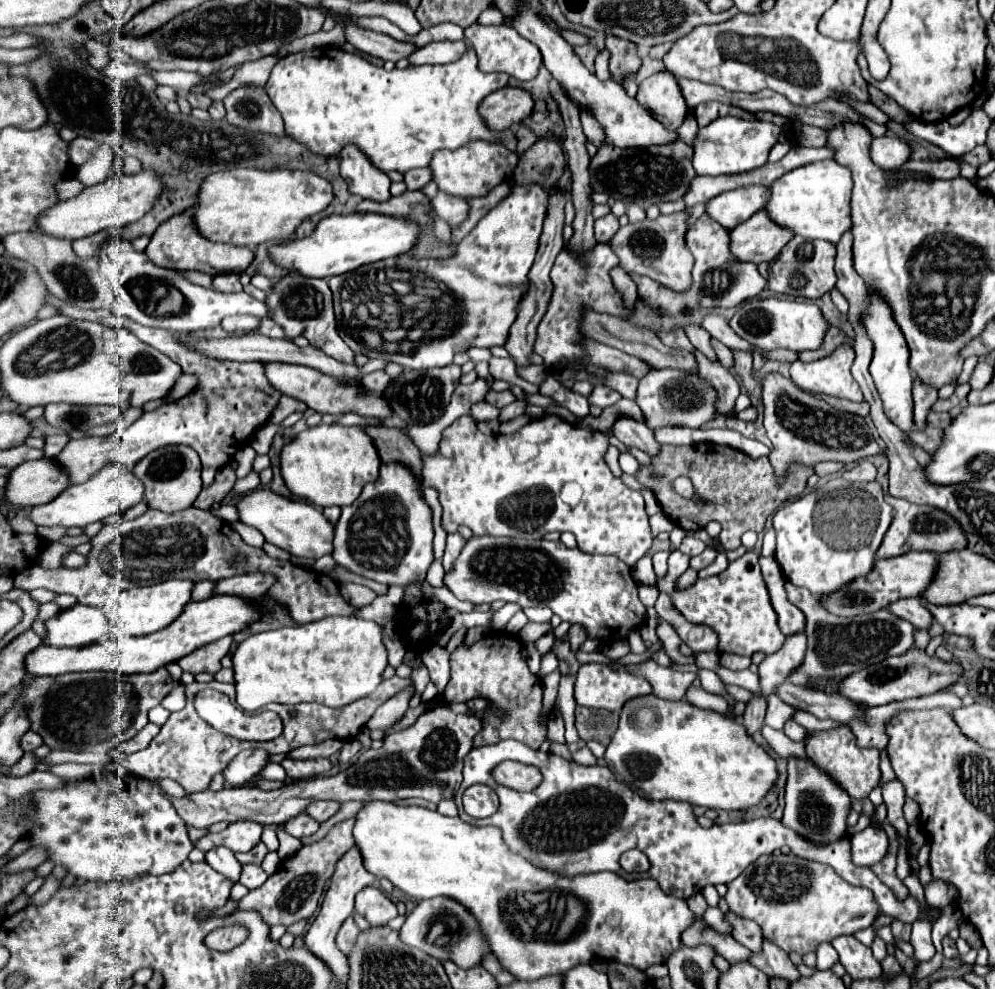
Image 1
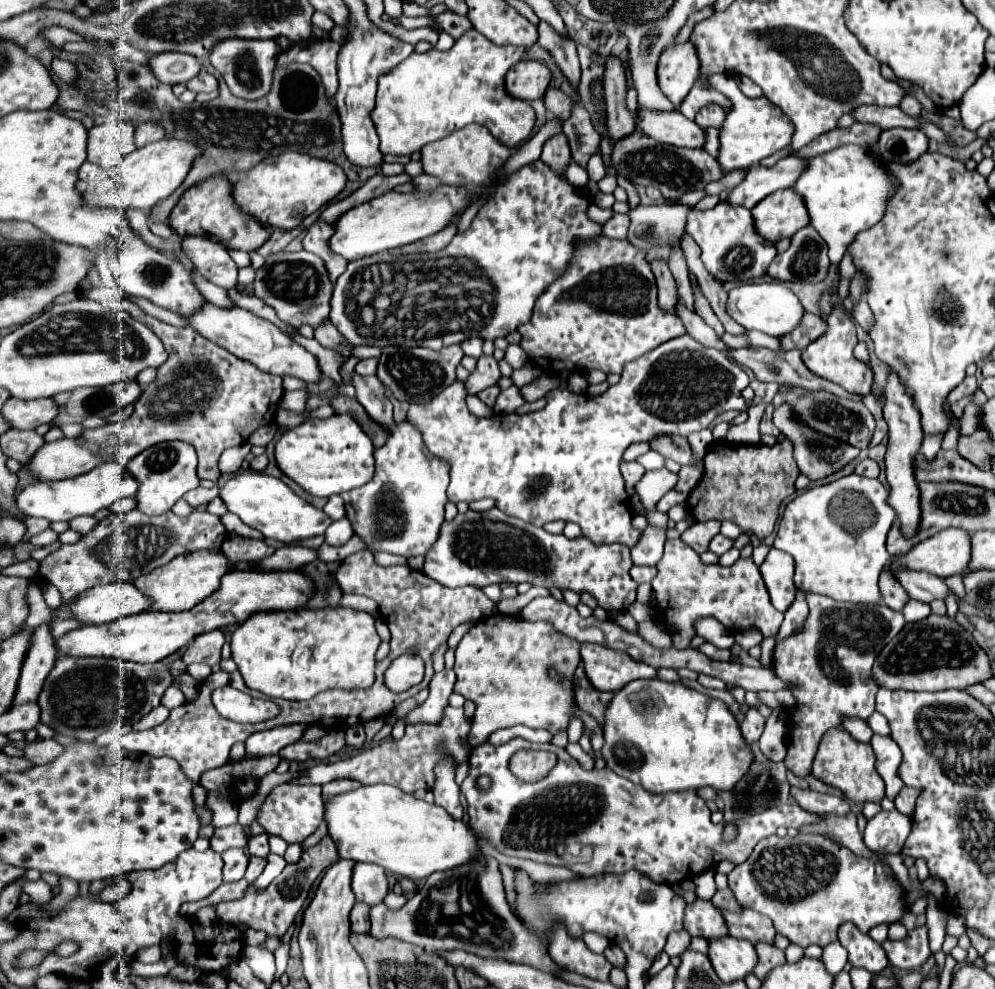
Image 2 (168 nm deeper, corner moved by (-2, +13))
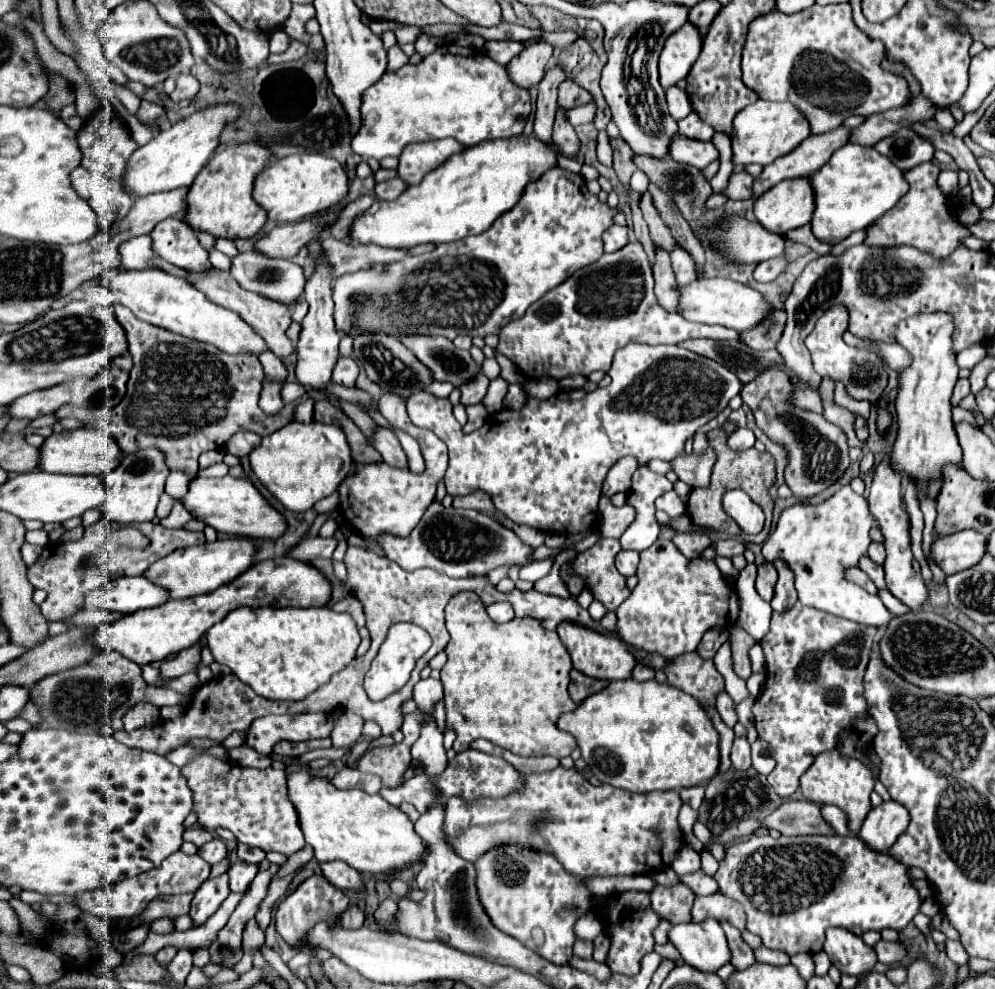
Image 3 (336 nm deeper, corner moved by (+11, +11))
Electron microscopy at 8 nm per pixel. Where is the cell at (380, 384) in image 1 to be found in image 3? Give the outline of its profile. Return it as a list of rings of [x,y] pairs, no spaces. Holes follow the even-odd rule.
[[[339,356],[337,366],[333,370],[333,382],[341,386],[355,386],[355,378],[359,374],[359,366],[349,356]]]

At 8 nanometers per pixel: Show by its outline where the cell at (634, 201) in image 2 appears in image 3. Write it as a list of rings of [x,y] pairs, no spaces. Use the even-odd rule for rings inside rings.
[[[605,130],[599,131],[597,137],[598,160],[605,165],[612,165],[613,149],[610,144],[610,137]],[[610,155],[610,156],[609,156]]]

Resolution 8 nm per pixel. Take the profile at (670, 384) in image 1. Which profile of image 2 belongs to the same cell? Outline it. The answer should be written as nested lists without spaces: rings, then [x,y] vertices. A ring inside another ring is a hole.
[[[690,336],[672,338],[670,342],[660,344],[648,354],[640,356],[634,362],[624,366],[622,378],[618,384],[610,386],[600,396],[588,394],[572,394],[566,388],[556,388],[546,394],[548,404],[530,414],[496,414],[492,418],[478,418],[466,406],[466,388],[462,382],[454,382],[442,394],[438,394],[428,404],[412,404],[408,410],[408,422],[422,434],[424,446],[436,458],[442,458],[450,466],[450,484],[448,484],[448,502],[474,502],[482,498],[492,498],[496,508],[504,514],[530,522],[534,526],[544,526],[552,520],[576,522],[582,528],[582,534],[594,544],[624,544],[632,550],[634,564],[656,566],[664,554],[666,542],[666,514],[656,512],[656,500],[662,498],[674,484],[676,474],[672,472],[646,472],[642,480],[634,486],[640,494],[646,510],[650,526],[642,530],[634,530],[632,512],[630,512],[630,496],[626,490],[626,482],[620,474],[620,458],[628,444],[640,440],[652,440],[658,434],[680,434],[688,436],[690,432],[704,430],[710,422],[726,412],[726,410],[746,410],[746,402],[742,398],[742,390],[748,386],[746,372],[732,364],[724,352],[714,348],[704,348]]]

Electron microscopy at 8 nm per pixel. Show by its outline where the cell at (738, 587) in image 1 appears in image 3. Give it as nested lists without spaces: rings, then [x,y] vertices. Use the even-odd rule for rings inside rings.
[[[659,538],[641,552],[637,578],[639,584],[631,596],[615,610],[617,634],[637,650],[673,658],[683,652],[693,652],[705,630],[737,624],[739,596],[719,572],[715,560],[689,560],[671,540]]]

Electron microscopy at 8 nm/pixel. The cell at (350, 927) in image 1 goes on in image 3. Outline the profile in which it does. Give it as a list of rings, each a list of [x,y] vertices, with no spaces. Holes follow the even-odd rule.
[[[351,906],[351,908],[347,908],[347,910],[343,912],[341,918],[343,918],[343,920],[340,921],[343,928],[361,928],[363,922],[365,922],[365,914],[363,914],[363,910],[359,910],[359,906]]]

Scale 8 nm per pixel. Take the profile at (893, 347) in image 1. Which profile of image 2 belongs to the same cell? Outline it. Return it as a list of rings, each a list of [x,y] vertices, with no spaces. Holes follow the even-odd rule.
[[[894,370],[888,372],[888,380],[884,388],[884,420],[888,422],[888,428],[890,428],[888,454],[886,454],[886,478],[890,484],[888,504],[896,510],[902,532],[906,536],[914,536],[918,530],[918,520],[920,520],[920,504],[918,504],[918,486],[914,480],[912,458],[920,450],[924,434],[922,434],[918,408],[914,406],[914,398],[910,398],[910,392],[906,390],[906,386],[902,386],[902,378],[898,378]]]

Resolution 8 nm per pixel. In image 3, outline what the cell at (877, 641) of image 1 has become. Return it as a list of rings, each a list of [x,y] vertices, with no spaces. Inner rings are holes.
[[[795,602],[793,608],[775,616],[769,634],[765,634],[765,638],[759,642],[767,658],[767,678],[761,696],[753,706],[753,724],[759,738],[771,746],[769,756],[775,760],[775,768],[769,774],[769,784],[781,798],[793,796],[799,788],[799,778],[813,764],[815,756],[833,750],[837,746],[839,732],[843,732],[857,714],[867,712],[863,674],[877,632],[877,628],[865,628],[861,624],[853,624],[851,620]]]

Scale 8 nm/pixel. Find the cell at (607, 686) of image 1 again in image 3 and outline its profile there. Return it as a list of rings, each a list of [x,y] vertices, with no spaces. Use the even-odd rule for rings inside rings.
[[[559,624],[557,634],[559,634],[561,642],[567,646],[567,650],[573,658],[575,670],[579,670],[591,678],[603,678],[603,680],[631,678],[631,670],[637,662],[621,638],[611,636],[611,634],[601,634],[597,630],[581,626],[581,624]]]

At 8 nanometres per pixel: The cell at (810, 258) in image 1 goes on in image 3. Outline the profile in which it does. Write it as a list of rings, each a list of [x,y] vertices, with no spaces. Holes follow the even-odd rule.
[[[779,256],[779,258],[773,258],[773,260],[765,260],[761,264],[757,264],[755,272],[753,272],[753,278],[757,282],[771,282],[775,280],[781,272],[785,272],[787,268],[787,260],[785,256]]]

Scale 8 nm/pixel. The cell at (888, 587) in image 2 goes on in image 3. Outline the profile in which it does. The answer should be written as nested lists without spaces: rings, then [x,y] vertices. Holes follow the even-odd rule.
[[[853,566],[853,568],[847,568],[847,570],[845,570],[845,578],[847,578],[847,580],[853,580],[855,584],[861,584],[869,594],[877,594],[875,584],[873,584],[873,582],[865,576],[865,572],[861,572],[859,568],[855,568],[855,566]]]

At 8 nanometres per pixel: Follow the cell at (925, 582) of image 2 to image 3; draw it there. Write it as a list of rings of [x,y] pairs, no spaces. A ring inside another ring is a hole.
[[[861,556],[857,566],[875,582],[877,588],[887,588],[885,586],[885,578],[883,578],[883,566],[877,566],[869,556]]]

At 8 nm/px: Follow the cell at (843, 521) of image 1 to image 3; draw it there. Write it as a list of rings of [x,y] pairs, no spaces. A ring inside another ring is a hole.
[[[843,486],[835,496],[831,496],[823,504],[801,504],[801,502],[797,502],[791,508],[783,510],[775,532],[771,532],[769,538],[763,542],[763,556],[769,562],[773,562],[775,558],[783,558],[791,566],[791,570],[795,572],[795,588],[797,588],[799,600],[805,606],[817,608],[821,612],[829,612],[829,614],[845,618],[845,620],[853,620],[853,622],[863,624],[863,626],[887,628],[889,620],[895,614],[883,606],[879,596],[873,596],[867,590],[863,590],[861,586],[843,578],[843,570],[849,566],[857,566],[857,560],[863,554],[867,554],[867,548],[871,544],[869,530],[871,530],[873,522],[875,522],[875,518],[871,516],[871,512],[867,508],[867,500],[859,494],[855,494],[849,486]]]

